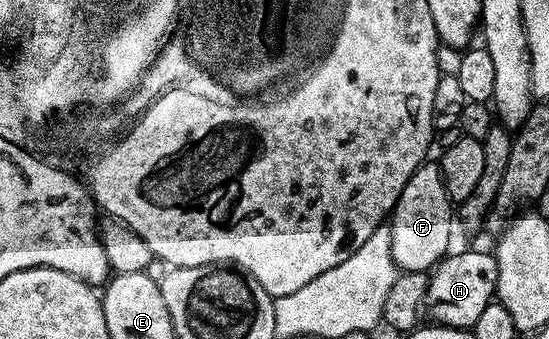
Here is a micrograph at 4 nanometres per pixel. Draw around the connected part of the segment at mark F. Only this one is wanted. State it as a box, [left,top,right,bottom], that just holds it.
[388,164,454,274]

